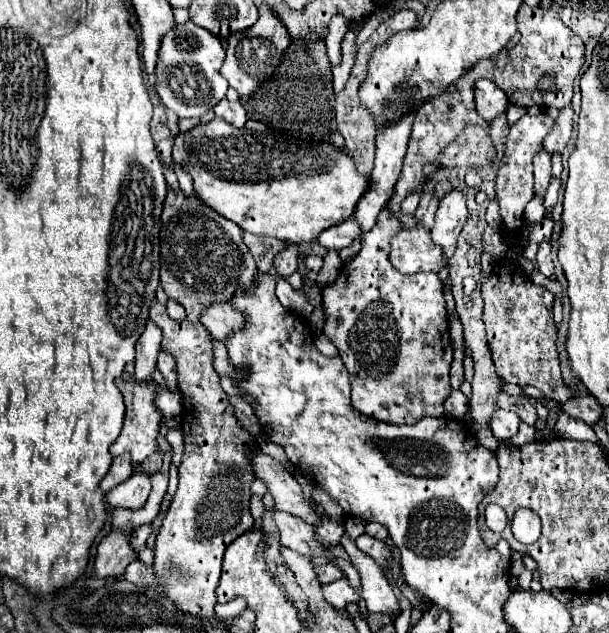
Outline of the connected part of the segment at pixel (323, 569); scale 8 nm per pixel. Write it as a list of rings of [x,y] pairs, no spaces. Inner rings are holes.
[[[328,564],[328,566],[316,566],[316,578],[320,584],[328,584],[328,582],[334,582],[338,578],[342,578],[342,570],[336,566],[336,564]]]

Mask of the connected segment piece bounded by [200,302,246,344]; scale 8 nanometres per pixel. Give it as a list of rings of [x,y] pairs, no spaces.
[[[230,302],[212,304],[202,312],[200,320],[210,330],[210,334],[222,344],[226,344],[226,338],[232,330],[244,328],[244,322],[246,322],[244,314],[240,314],[240,310],[236,310]]]

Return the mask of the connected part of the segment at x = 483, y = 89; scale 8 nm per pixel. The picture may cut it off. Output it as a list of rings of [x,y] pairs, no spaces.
[[[480,78],[474,82],[474,104],[476,104],[476,112],[486,122],[490,122],[498,114],[506,112],[508,98],[492,80]]]

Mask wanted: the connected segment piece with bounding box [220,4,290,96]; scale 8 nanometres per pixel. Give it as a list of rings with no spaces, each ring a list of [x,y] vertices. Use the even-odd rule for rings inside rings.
[[[260,4],[260,18],[258,22],[242,32],[236,32],[228,38],[228,50],[226,50],[226,60],[222,64],[220,74],[228,80],[228,84],[238,90],[240,96],[250,96],[260,82],[264,82],[266,78],[272,76],[274,68],[280,64],[280,58],[284,54],[284,50],[290,44],[290,34],[286,30],[286,26],[282,24],[282,20],[276,16],[276,12],[272,8],[268,8],[266,4]]]

